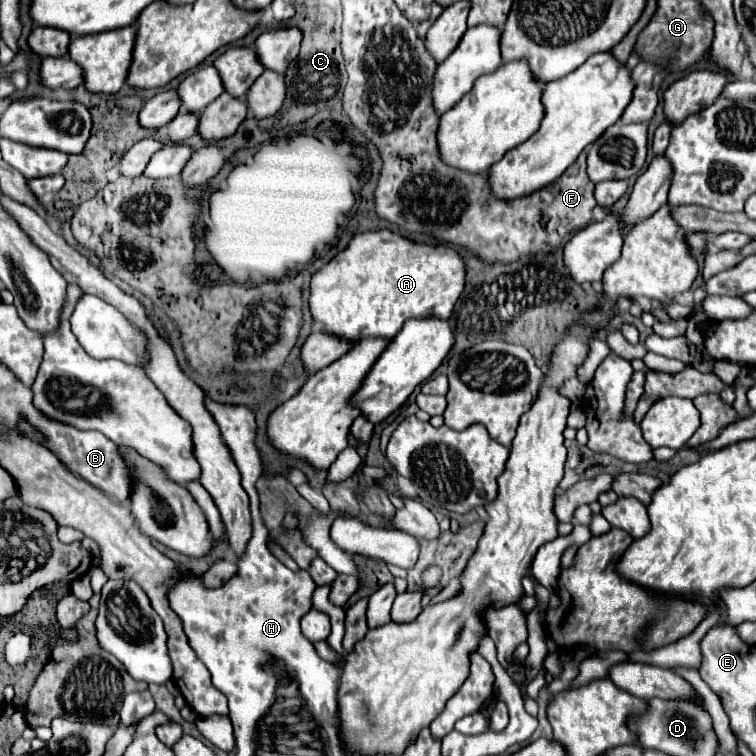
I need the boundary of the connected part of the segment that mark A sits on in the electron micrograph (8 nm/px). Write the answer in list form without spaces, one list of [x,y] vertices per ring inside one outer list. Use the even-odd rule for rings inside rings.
[[[370,230],[356,234],[346,250],[332,258],[322,270],[312,276],[312,294],[310,294],[310,312],[316,322],[322,320],[324,330],[358,342],[366,336],[394,338],[402,324],[410,318],[450,318],[454,304],[458,302],[466,284],[466,268],[460,252],[450,246],[430,246],[412,242],[392,230]]]

